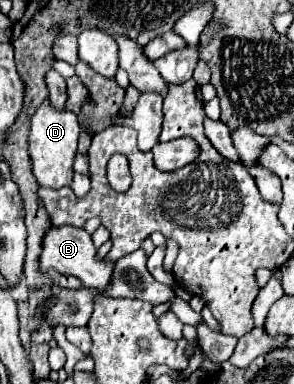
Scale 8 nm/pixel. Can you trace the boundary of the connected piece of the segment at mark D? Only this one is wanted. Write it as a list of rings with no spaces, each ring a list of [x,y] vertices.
[[[43,101],[41,107],[31,117],[31,135],[29,135],[29,155],[33,161],[33,175],[39,185],[59,189],[73,183],[73,161],[77,155],[77,139],[81,127],[77,115],[71,111],[57,111]]]

